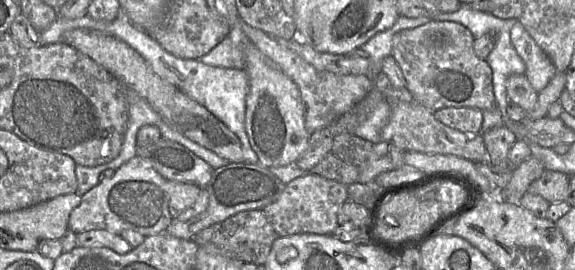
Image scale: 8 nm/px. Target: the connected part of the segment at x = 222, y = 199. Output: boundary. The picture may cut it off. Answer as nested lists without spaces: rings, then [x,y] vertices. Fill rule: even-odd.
[[[230,162],[213,171],[212,178],[207,186],[209,204],[206,210],[187,221],[172,221],[166,233],[181,239],[191,239],[201,230],[220,223],[239,212],[262,210],[279,198],[285,186],[286,184],[274,175],[269,168],[259,163]]]

